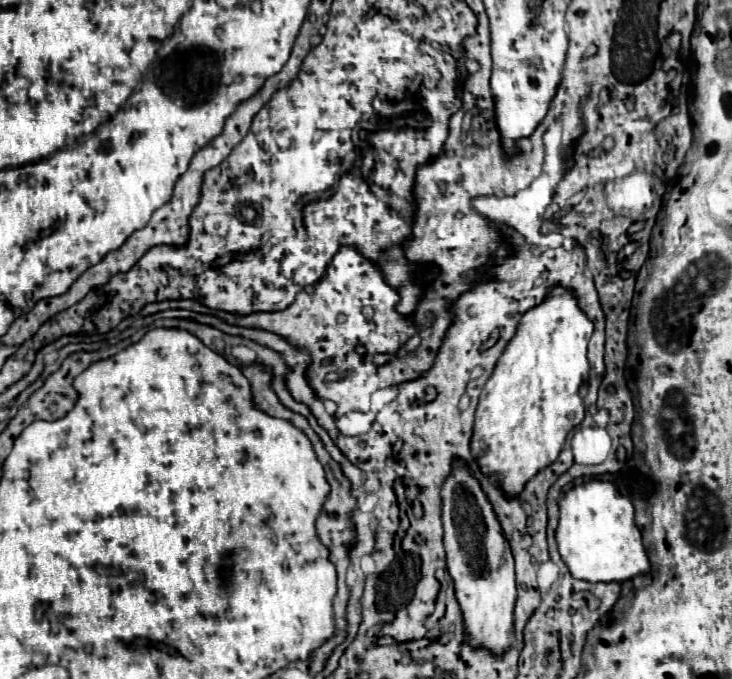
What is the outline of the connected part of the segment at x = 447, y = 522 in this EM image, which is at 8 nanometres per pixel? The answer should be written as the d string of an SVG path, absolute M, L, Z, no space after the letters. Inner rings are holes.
M453 460L451 474L441 486L441 498L447 568L455 582L455 594L465 616L469 644L501 654L515 642L513 606L517 598L517 584L511 546L503 534L491 502L487 500L487 494L465 460Z

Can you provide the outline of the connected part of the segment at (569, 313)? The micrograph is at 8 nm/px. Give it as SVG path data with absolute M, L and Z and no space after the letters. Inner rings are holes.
M551 286L541 304L533 306L521 316L513 340L507 344L505 352L497 360L493 374L489 376L475 412L475 428L471 438L471 450L485 474L501 472L501 488L515 496L531 476L553 464L563 448L567 434L581 424L585 416L585 404L581 388L589 376L587 344L593 334L591 318L577 306L577 294L571 288Z

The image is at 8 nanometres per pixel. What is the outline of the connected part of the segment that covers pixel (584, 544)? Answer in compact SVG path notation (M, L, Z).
M591 480L579 486L573 486L561 500L559 500L559 526L557 526L557 544L563 562L567 564L569 572L577 580L587 582L625 582L639 574L649 572L649 560L641 542L641 532L635 526L635 509L629 498L621 496L619 490L611 482Z

